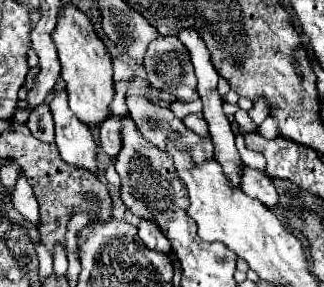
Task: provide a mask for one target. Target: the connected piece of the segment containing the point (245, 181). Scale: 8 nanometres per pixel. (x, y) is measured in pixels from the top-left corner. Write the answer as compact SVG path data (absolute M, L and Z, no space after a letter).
M245 167L243 169L243 175L241 175L241 189L243 189L245 195L261 201L269 209L275 209L279 205L277 189L275 189L273 181L269 177L265 177L263 171Z

